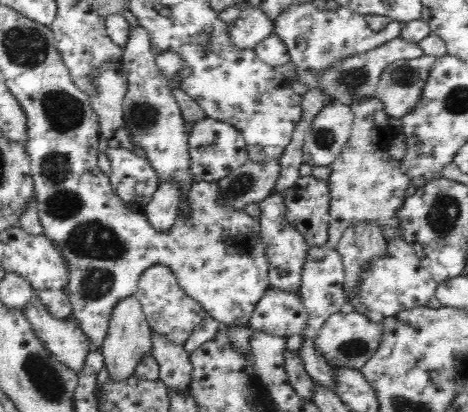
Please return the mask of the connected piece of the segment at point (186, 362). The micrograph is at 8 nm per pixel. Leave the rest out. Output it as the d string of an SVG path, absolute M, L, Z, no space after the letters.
M157 333L152 334L151 343L151 352L160 368L159 379L168 386L169 392L191 394L192 364L190 353L183 349L184 344L171 343Z

